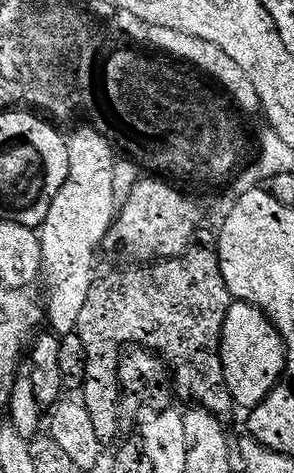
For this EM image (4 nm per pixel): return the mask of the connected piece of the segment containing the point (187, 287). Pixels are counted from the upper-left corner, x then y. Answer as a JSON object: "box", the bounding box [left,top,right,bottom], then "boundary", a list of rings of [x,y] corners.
{"box":[82,250,234,416],"boundary":[[[200,250],[200,254],[192,254],[192,258],[180,258],[180,262],[168,262],[168,266],[156,266],[156,270],[144,270],[144,274],[128,274],[128,278],[112,278],[112,290],[108,290],[108,286],[104,286],[104,290],[96,290],[96,294],[89,294],[89,299],[86,300],[85,307],[82,308],[82,314],[85,316],[88,329],[94,329],[96,334],[108,334],[108,338],[136,338],[136,342],[148,342],[148,346],[160,346],[167,365],[173,370],[174,386],[178,394],[180,390],[181,396],[192,398],[196,401],[193,403],[197,407],[208,410],[217,416],[225,416],[224,414],[234,410],[234,403],[224,379],[224,365],[220,359],[220,340],[224,336],[224,321],[233,301],[232,293],[226,288],[226,282],[222,280],[219,256],[212,258],[212,254],[204,254],[204,250]]]}

